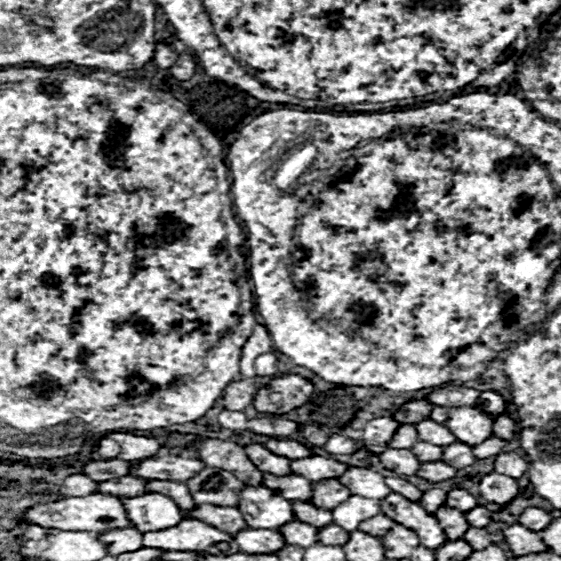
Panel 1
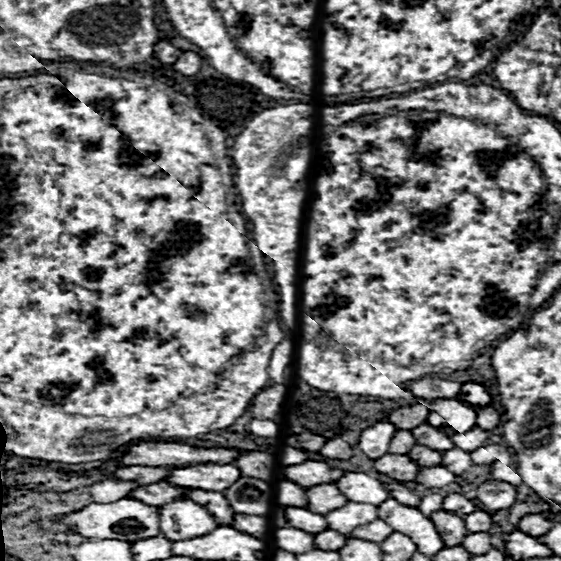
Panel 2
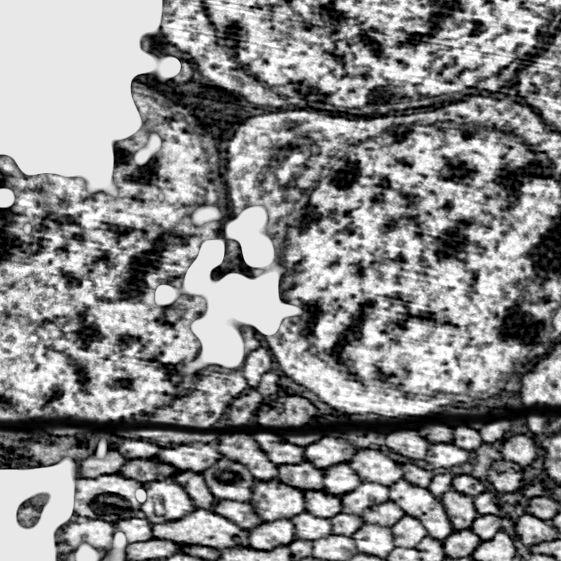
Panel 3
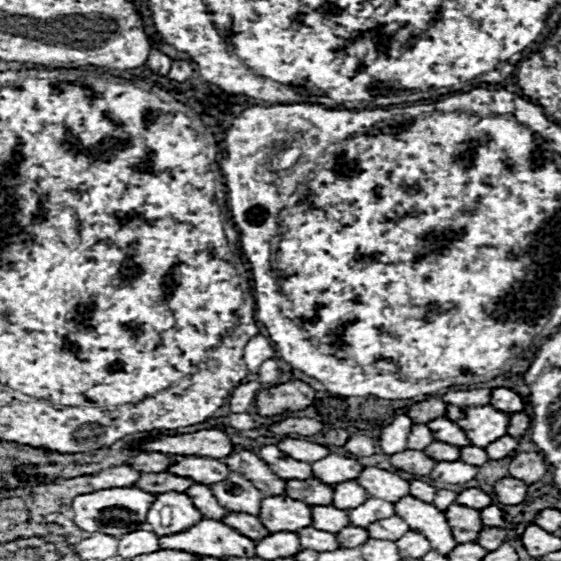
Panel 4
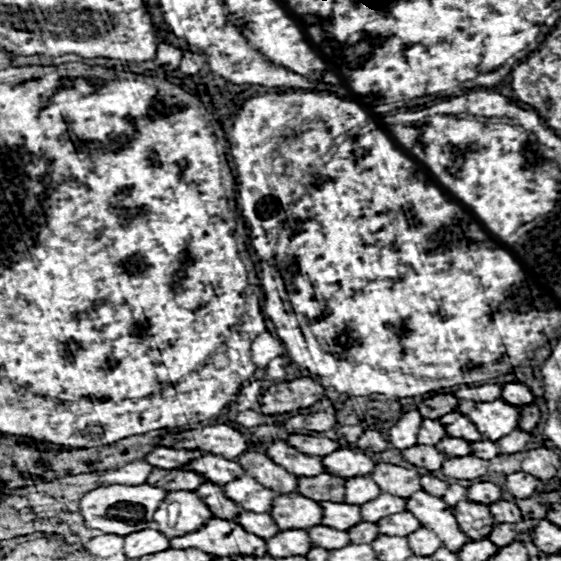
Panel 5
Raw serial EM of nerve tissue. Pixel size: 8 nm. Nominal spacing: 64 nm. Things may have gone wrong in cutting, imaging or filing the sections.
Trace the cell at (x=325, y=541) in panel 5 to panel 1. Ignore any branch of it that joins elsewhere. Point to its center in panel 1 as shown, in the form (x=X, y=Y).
(x=302, y=534)

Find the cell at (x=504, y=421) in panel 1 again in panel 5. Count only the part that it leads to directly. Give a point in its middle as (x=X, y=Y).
(x=530, y=416)

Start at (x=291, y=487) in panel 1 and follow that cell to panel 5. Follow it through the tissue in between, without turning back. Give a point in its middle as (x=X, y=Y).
(x=324, y=487)

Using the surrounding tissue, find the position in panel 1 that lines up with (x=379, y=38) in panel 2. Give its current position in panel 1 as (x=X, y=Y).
(x=407, y=46)

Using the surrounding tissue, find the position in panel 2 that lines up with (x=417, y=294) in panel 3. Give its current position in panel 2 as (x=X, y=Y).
(x=392, y=272)

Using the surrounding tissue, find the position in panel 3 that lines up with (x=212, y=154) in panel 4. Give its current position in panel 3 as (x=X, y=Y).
(x=213, y=162)

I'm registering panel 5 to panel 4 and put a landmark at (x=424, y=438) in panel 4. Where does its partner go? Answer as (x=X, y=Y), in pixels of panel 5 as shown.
(x=430, y=433)

